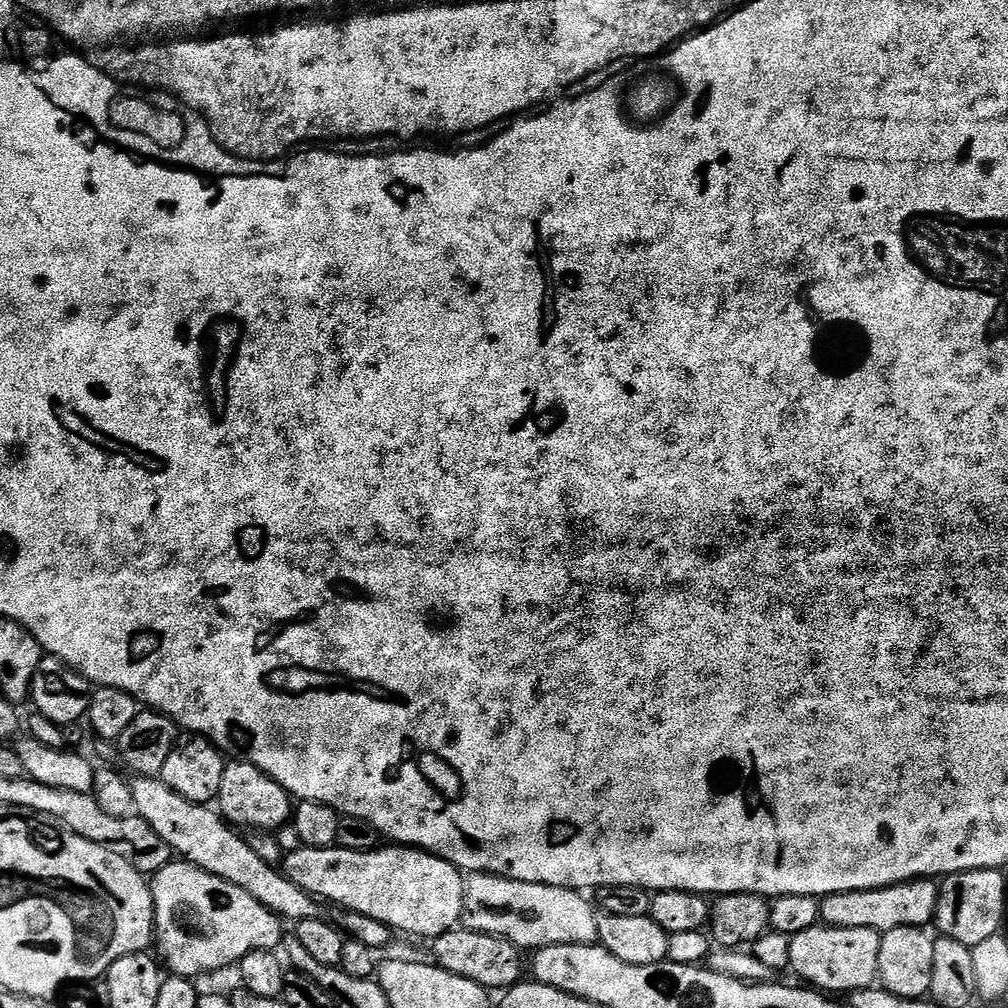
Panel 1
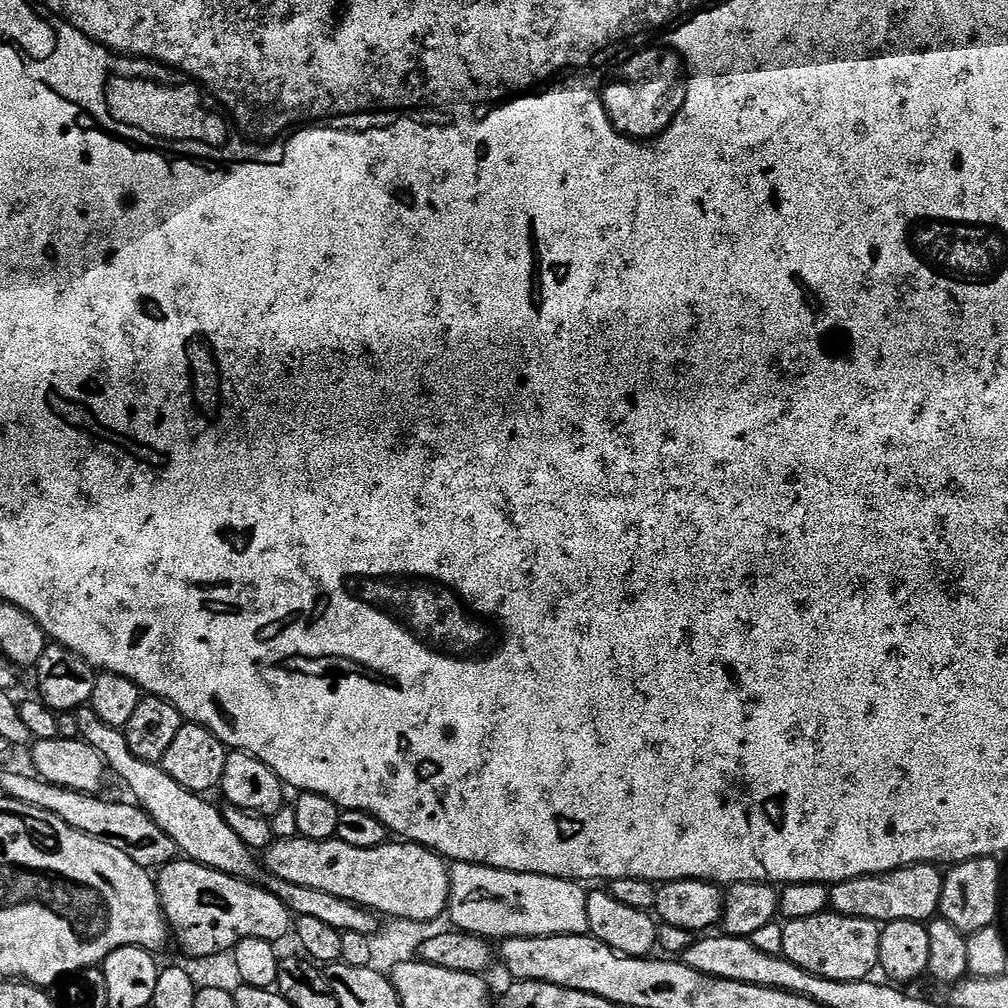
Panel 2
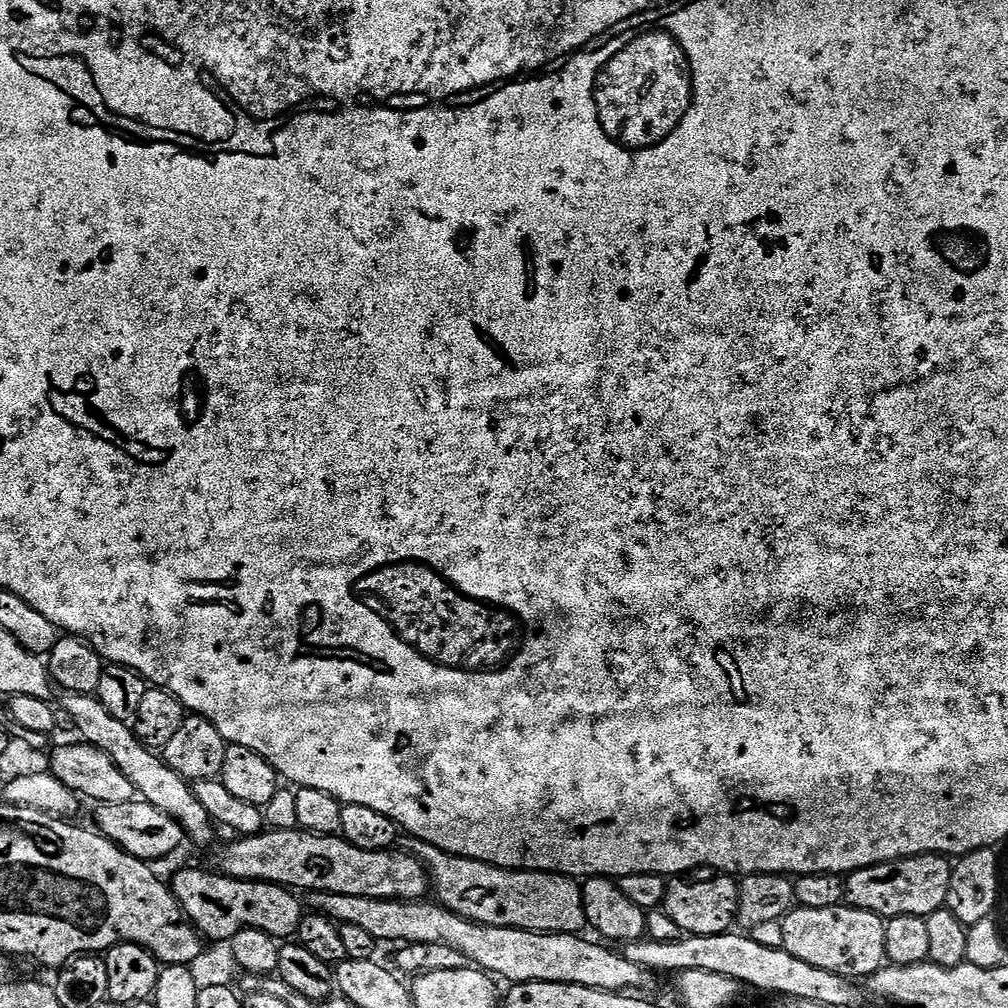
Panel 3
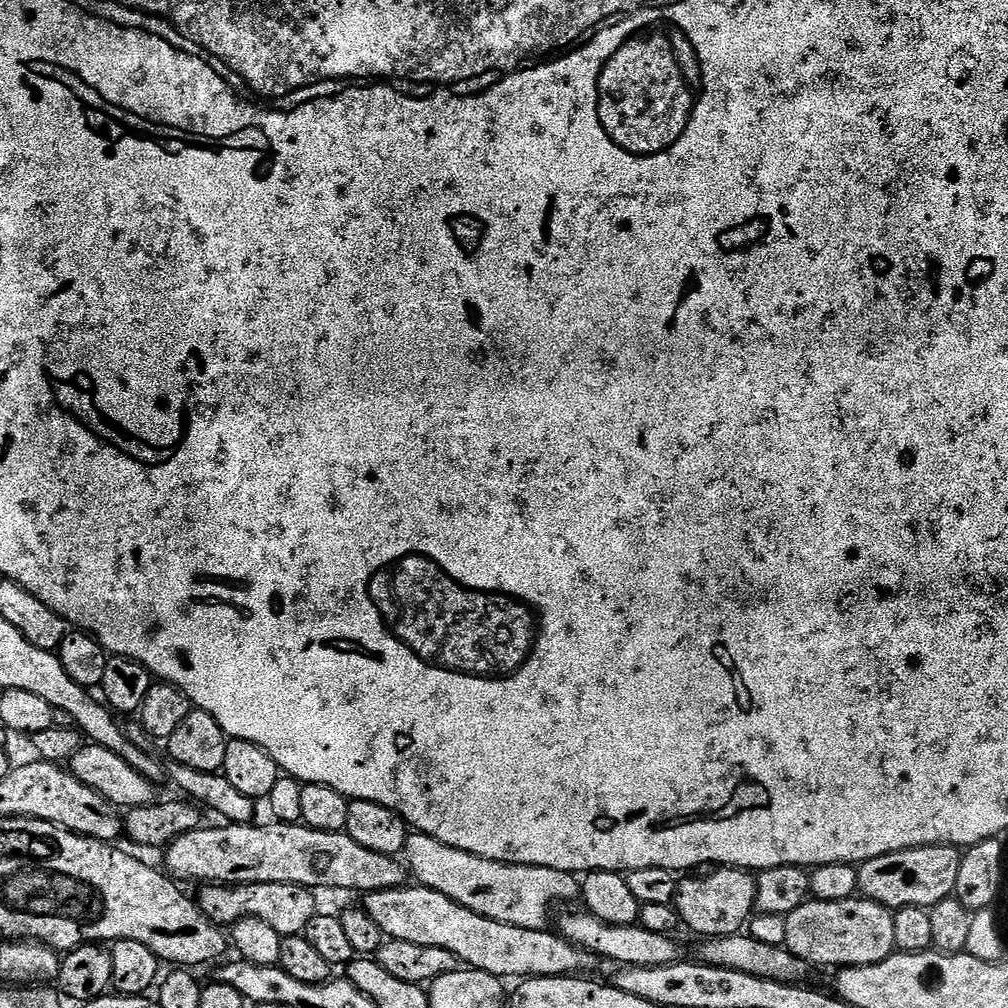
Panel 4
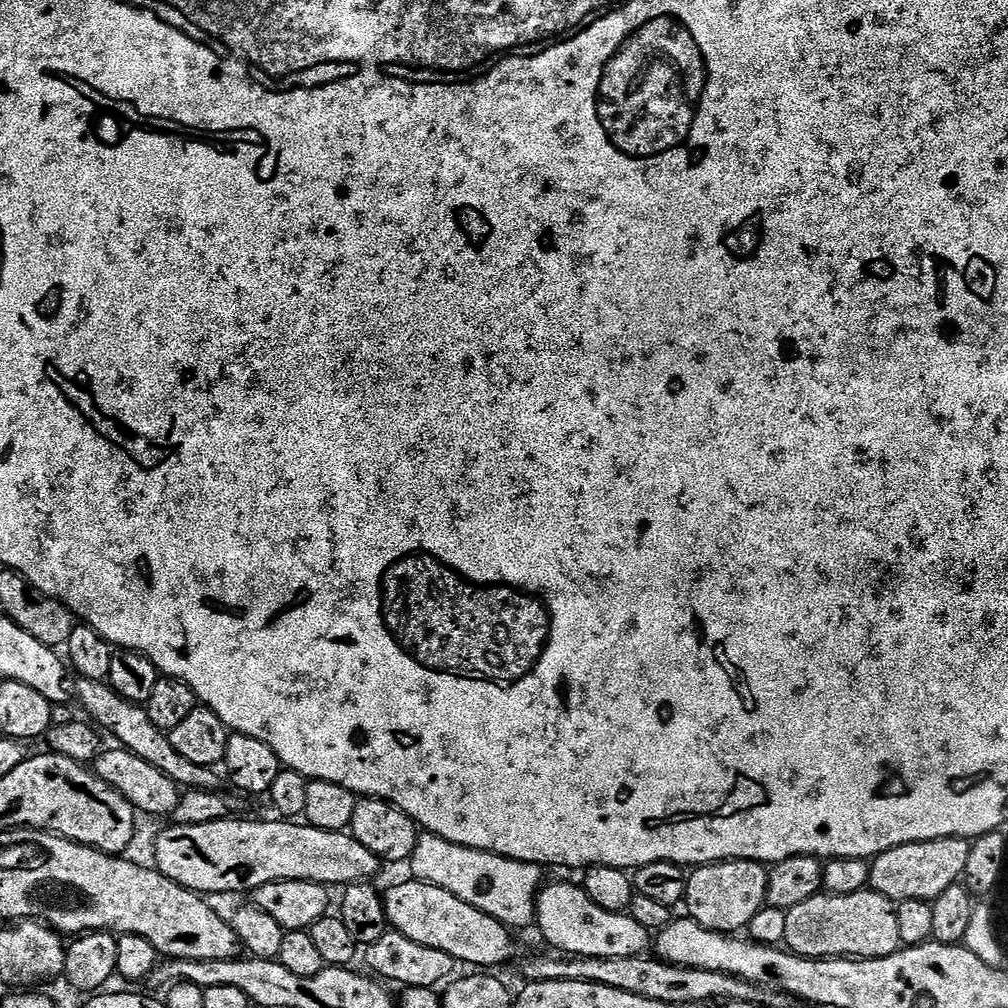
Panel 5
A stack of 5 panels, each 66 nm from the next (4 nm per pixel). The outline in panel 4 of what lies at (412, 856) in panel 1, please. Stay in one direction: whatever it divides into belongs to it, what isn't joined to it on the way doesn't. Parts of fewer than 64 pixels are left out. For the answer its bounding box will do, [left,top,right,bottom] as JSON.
[167,822,406,894]

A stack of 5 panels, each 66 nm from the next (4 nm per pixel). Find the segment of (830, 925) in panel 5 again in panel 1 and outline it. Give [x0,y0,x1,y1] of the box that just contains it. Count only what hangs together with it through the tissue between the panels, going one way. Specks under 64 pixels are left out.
[790,923,881,994]

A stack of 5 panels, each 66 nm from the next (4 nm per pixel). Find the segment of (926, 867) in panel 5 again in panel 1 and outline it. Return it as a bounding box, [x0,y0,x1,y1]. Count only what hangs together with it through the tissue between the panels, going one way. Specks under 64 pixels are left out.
[822,878,940,934]

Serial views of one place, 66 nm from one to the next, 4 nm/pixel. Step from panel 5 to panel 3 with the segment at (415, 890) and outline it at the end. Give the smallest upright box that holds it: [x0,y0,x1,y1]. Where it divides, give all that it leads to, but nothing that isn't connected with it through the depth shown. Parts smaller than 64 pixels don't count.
[310,892,654,994]

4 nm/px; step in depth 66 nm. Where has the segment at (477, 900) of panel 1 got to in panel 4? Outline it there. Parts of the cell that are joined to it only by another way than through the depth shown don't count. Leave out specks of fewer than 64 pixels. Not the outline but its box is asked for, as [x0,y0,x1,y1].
[403,831,582,932]

